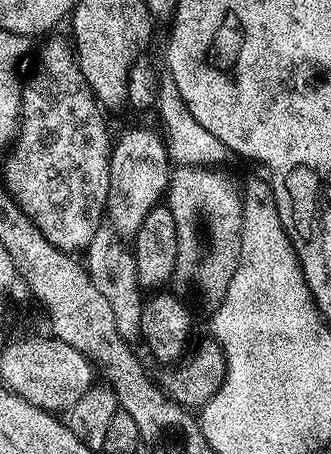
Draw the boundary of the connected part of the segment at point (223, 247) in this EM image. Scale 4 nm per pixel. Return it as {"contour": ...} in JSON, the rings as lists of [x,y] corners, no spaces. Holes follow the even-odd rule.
{"contour":[[[177,166],[171,170],[164,198],[173,214],[178,234],[178,256],[173,278],[178,284],[194,287],[211,304],[225,296],[241,256],[241,199],[239,188],[221,170]],[[210,233],[210,241],[205,236]]]}

